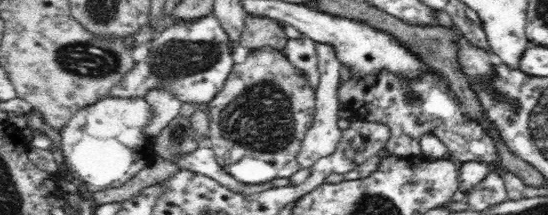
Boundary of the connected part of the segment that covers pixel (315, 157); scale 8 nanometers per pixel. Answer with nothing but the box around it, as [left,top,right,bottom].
[297,42,343,169]

